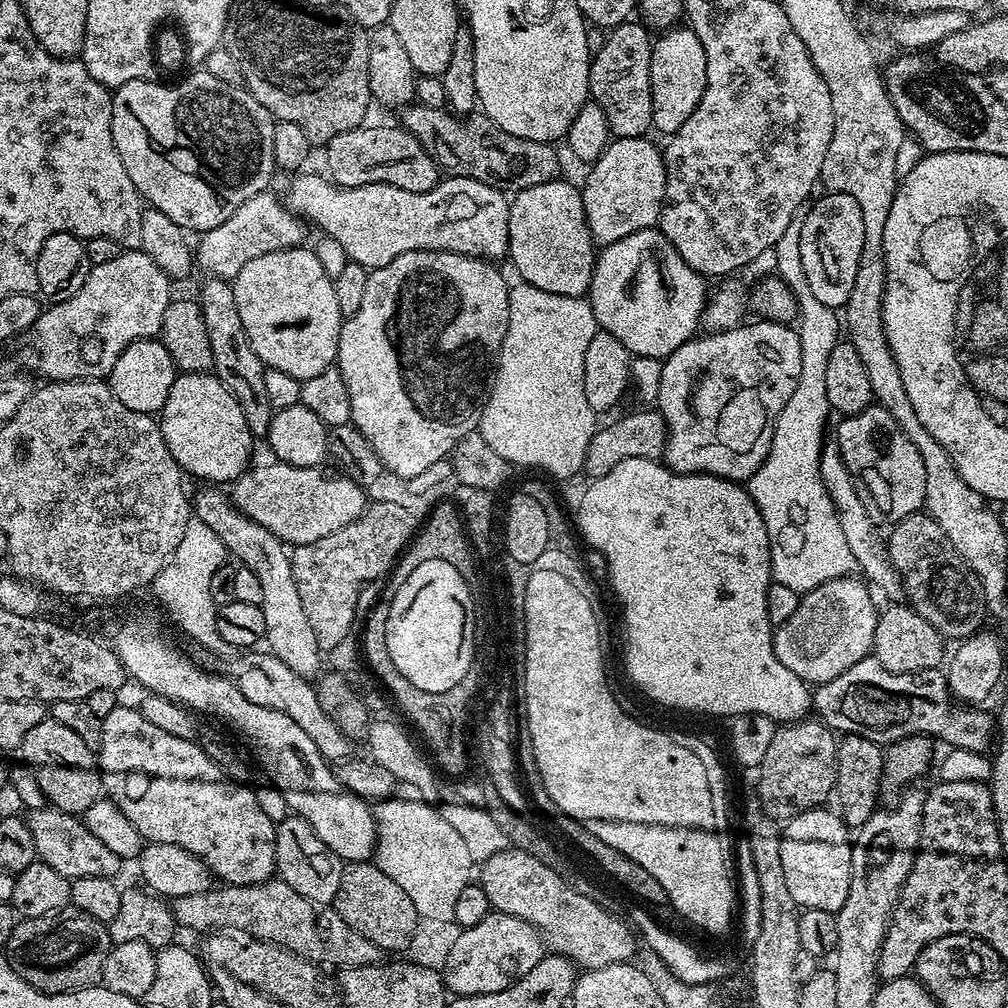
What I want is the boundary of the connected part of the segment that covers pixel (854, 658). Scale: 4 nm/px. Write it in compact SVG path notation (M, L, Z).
M852 579L828 580L822 586L803 593L794 614L775 625L772 633L774 654L778 654L778 660L782 666L786 666L786 670L794 670L794 674L798 674L798 678L802 678L809 686L830 682L872 651L878 607L872 601L873 593L869 585L864 582L859 584Z

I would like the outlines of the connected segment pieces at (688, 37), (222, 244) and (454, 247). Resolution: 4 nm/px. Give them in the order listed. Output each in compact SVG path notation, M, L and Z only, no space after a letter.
M673 26L652 40L650 58L650 90L652 91L652 128L671 134L694 114L706 90L706 50L687 26Z
M263 195L250 198L222 222L222 226L214 226L214 230L203 233L199 237L200 245L194 248L194 260L208 271L212 278L231 281L254 258L262 258L264 252L273 252L283 248L295 248L294 242L280 242L284 238L284 228L280 228L281 217L276 213L276 204L272 200L264 200Z
M321 175L322 177L299 176L295 177L297 180L293 182L292 189L288 192L288 204L296 211L293 213L297 217L303 218L309 225L317 224L321 228L319 231L323 235L334 238L334 242L342 245L342 250L346 250L351 263L361 264L366 269L381 268L382 266L386 266L386 262L394 262L394 258L398 258L398 254L410 254L411 252L457 252L463 256L475 256L489 262L499 261L499 256L502 256L502 258L508 256L508 205L510 200L498 188L491 188L482 182L466 177L441 179L440 183L435 184L434 187L425 192L411 192L410 190L402 190L398 186L390 186L389 184L367 184L366 186L358 186L357 188L341 188L339 184L329 182L323 175Z

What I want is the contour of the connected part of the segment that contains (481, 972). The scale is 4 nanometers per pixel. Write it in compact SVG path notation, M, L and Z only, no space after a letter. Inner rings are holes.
M492 910L489 911L486 918L482 918L482 922L469 928L461 928L443 966L442 979L445 989L453 997L494 994L498 990L506 990L514 982L518 982L518 978L522 978L522 974L530 974L530 970L534 970L534 966L538 966L538 962L545 954L546 945L534 925L522 918L514 918L514 914Z

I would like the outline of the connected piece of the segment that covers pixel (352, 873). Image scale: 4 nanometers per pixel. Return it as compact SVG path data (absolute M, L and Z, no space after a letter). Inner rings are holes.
M348 862L344 864L342 882L338 886L334 907L337 914L342 918L342 922L346 922L346 926L350 926L350 930L358 930L358 934L362 934L362 938L374 942L374 946L378 946L381 953L407 953L418 917L414 902L410 900L406 891L402 890L397 882L394 882L394 879L383 873L374 862Z

